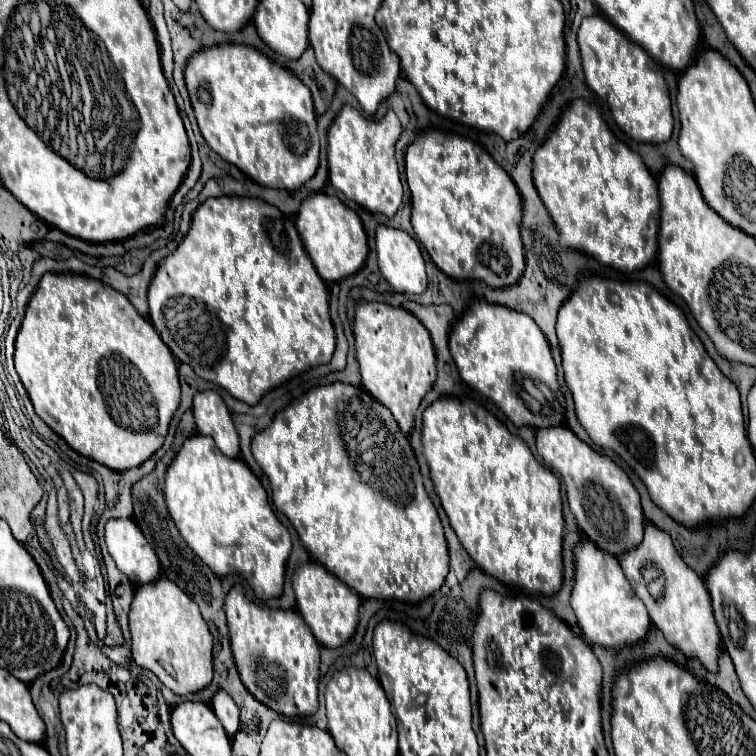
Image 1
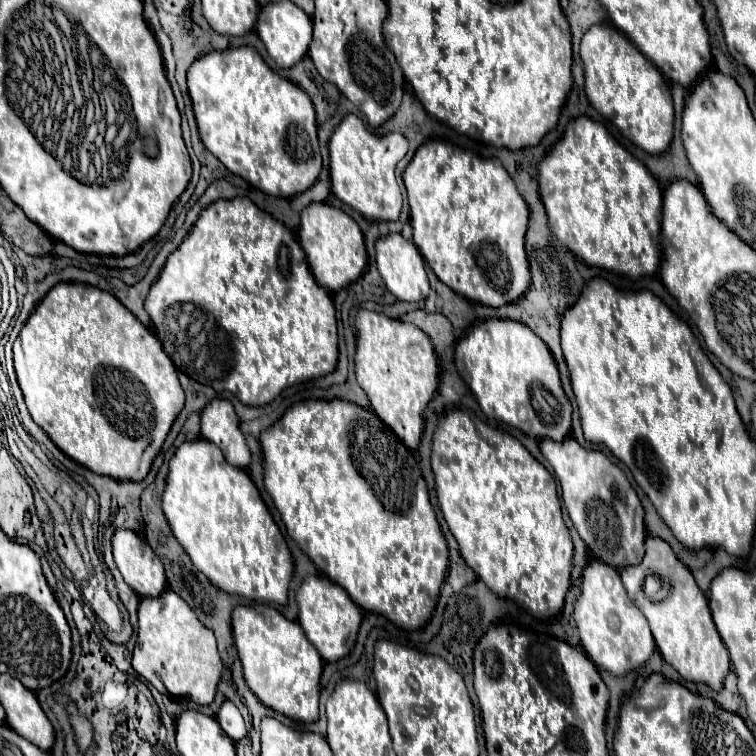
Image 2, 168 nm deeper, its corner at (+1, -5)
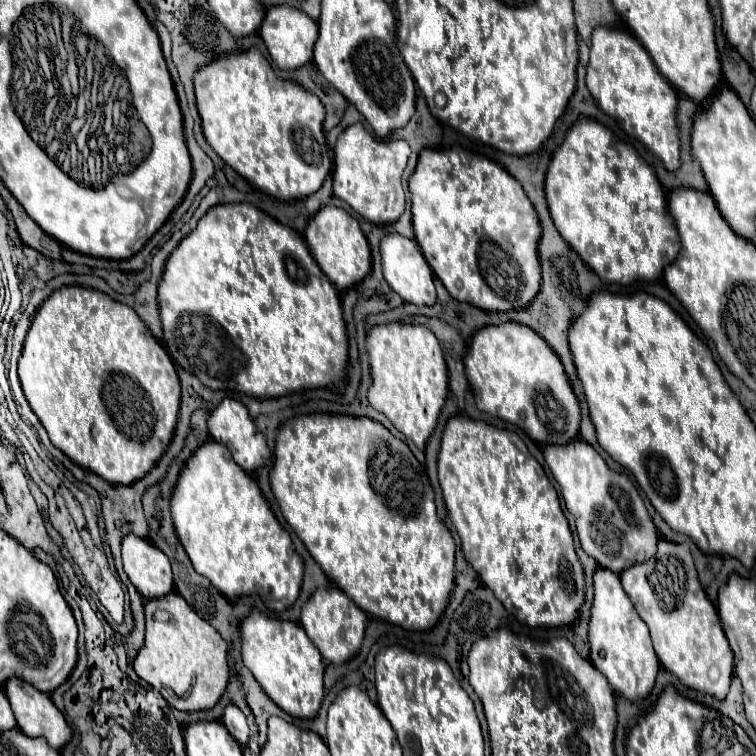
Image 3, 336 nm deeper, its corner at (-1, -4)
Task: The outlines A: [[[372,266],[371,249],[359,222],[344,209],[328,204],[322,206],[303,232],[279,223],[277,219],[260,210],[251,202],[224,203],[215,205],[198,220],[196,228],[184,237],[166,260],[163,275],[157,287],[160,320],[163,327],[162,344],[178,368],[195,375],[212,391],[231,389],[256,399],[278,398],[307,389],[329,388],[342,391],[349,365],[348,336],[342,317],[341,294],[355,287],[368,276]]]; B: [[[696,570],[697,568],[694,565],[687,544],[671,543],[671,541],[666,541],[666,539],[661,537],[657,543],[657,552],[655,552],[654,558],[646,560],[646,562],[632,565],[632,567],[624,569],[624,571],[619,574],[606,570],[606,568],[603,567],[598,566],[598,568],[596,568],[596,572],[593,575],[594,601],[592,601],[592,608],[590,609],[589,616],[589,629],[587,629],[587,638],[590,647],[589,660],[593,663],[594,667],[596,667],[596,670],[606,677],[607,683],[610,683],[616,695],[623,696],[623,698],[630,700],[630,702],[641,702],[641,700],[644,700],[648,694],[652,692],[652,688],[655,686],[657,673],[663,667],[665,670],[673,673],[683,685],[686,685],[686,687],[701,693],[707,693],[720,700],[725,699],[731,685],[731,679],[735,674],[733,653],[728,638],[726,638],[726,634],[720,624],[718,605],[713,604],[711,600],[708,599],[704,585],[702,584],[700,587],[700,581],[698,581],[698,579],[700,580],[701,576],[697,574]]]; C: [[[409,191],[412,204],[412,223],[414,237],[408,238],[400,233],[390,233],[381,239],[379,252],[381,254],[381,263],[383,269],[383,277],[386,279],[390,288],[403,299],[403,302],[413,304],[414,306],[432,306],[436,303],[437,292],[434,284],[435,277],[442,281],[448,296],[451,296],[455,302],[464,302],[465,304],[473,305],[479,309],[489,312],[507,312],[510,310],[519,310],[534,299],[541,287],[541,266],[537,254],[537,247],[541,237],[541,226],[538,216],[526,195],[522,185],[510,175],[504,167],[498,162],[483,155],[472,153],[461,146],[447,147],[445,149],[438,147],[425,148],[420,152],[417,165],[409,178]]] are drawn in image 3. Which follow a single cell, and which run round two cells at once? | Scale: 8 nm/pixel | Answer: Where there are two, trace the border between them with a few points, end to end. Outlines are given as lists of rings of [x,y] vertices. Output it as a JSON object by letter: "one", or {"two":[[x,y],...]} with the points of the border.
{"A":{"two":[[302,233],[306,246],[317,266],[340,294]]},"B":{"two":[[619,574],[619,581],[623,590],[648,628],[652,646],[662,666]]},"C":{"two":[[415,239],[421,254],[435,276]]}}

